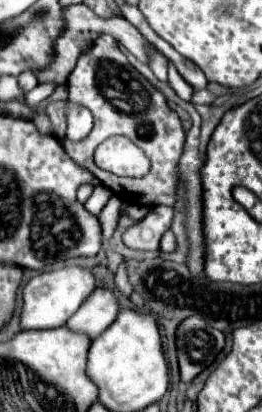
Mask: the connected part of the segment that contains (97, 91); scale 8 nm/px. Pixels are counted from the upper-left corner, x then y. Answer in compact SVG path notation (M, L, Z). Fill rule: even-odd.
M101 34L79 56L75 70L67 78L67 90L69 90L71 102L89 108L95 116L95 126L87 138L79 142L65 138L63 148L67 156L81 168L93 172L93 176L101 180L101 184L111 188L125 202L141 204L141 206L159 206L159 204L175 206L175 192L177 192L177 180L179 180L177 164L183 154L183 144L185 144L181 120L167 106L165 96L127 62L125 54L117 48L117 42L113 36ZM109 134L127 136L131 142L143 148L143 152L151 160L151 168L147 176L119 178L111 172L97 168L97 164L93 162L93 152L103 140L109 138Z

